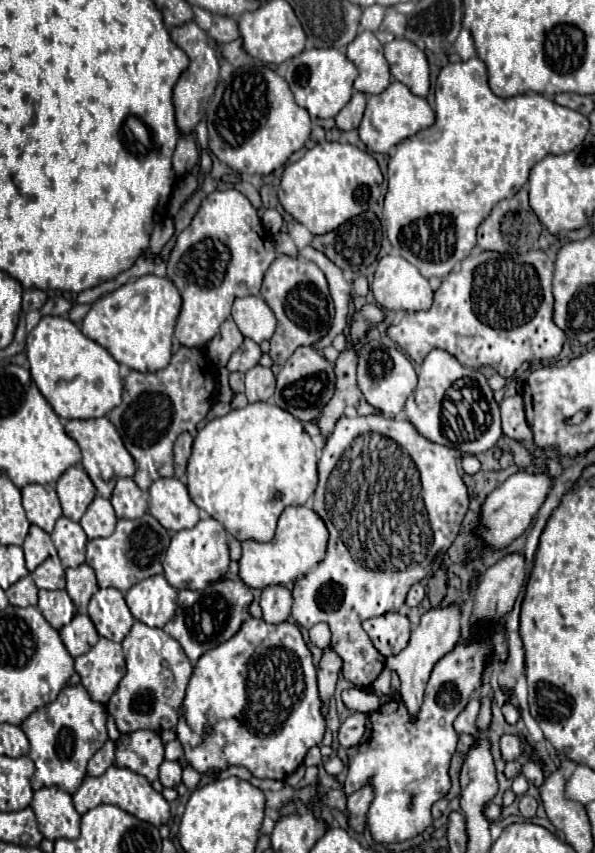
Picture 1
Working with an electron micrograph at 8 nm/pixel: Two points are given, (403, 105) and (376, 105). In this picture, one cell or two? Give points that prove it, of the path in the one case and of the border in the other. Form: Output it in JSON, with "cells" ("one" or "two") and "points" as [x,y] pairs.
{"cells":"one","points":[[389,110]]}

